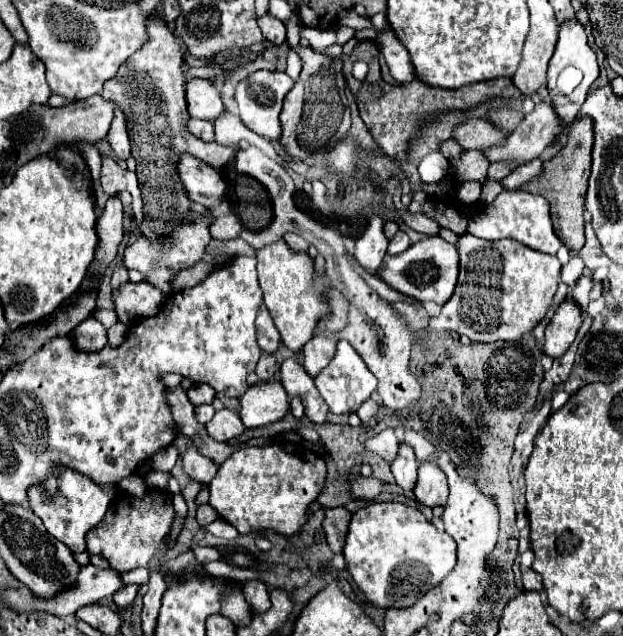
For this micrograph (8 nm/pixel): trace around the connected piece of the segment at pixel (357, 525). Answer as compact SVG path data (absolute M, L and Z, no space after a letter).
M373 502L351 516L343 548L347 572L375 608L409 608L455 566L455 540L439 532L423 512L397 502Z

